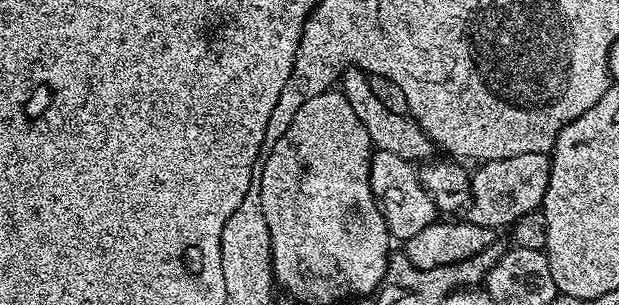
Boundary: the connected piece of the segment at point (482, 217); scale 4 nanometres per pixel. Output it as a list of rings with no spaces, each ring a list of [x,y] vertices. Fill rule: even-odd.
[[[518,153],[518,157],[483,160],[477,166],[480,168],[477,169],[476,175],[474,171],[474,221],[483,227],[501,229],[500,227],[508,227],[511,223],[518,222],[523,215],[528,215],[531,211],[539,212],[546,197],[546,185],[550,185],[551,164],[551,158],[545,153]]]

